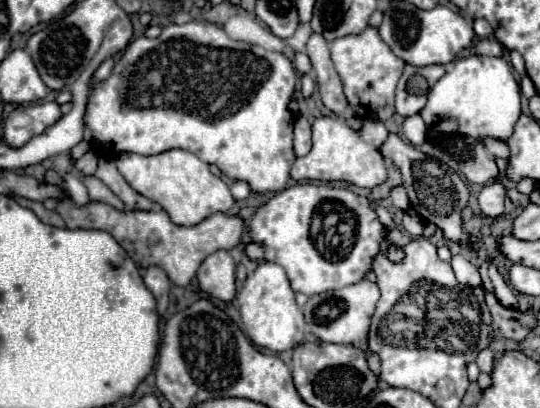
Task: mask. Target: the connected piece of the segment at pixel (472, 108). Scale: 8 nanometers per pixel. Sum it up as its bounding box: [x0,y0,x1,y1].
[420,56,520,144]

